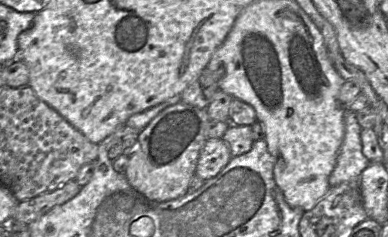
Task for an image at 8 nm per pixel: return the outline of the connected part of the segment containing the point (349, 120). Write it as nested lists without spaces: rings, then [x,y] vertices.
[[[347,106],[344,111],[344,138],[337,156],[336,165],[331,172],[328,182],[330,187],[337,186],[346,181],[360,180],[369,160],[362,153],[362,144],[359,126],[355,113]]]

